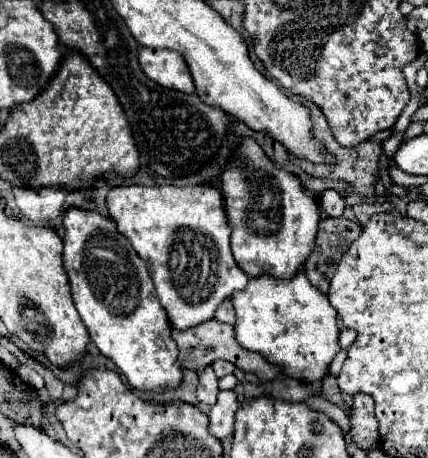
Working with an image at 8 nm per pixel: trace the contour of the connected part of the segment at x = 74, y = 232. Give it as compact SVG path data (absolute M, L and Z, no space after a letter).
M74 207L68 209L64 215L64 267L82 323L102 355L114 361L134 389L146 393L164 393L176 389L182 383L182 367L178 363L178 347L172 339L168 315L156 299L148 267L136 255L130 241L120 235L116 223L98 215L96 211L82 211Z

